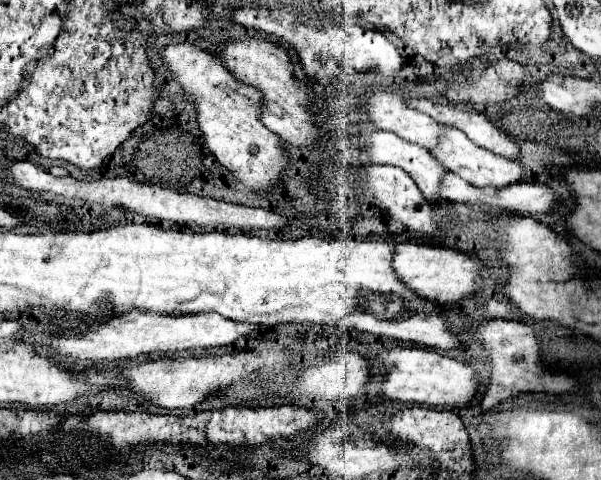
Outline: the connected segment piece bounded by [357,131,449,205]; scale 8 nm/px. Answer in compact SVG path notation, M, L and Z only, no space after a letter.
M371 131L367 135L361 135L357 137L357 143L361 145L361 149L371 157L373 163L377 165L395 165L395 167L401 167L405 169L413 181L417 183L417 187L421 189L421 193L425 195L427 203L431 205L441 205L445 199L441 197L441 181L443 177L449 173L447 167L443 167L433 155L431 151L427 151L425 147L419 147L419 145L413 145L401 137L397 137L395 133L387 133L387 131Z

